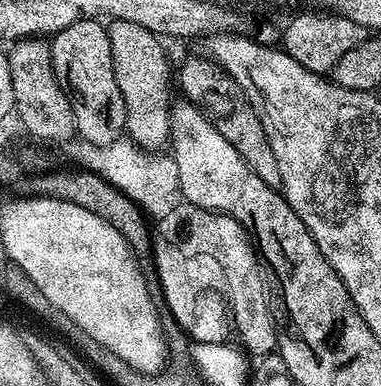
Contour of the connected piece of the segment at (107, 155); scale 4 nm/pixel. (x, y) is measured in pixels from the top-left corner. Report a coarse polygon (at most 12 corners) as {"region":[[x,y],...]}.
{"region":[[129,137],[109,145],[76,138],[74,166],[121,189],[148,216],[181,202],[174,158]]}

